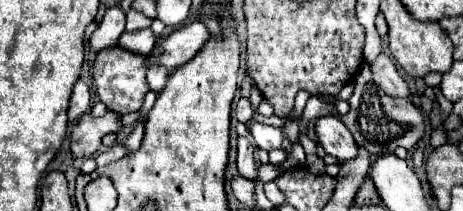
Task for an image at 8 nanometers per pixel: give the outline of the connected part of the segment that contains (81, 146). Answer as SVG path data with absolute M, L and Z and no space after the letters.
M108 110L102 118L94 118L84 114L78 122L74 122L70 132L70 154L74 158L88 158L94 156L100 148L102 138L108 132L120 132L122 126L118 122L120 114Z

